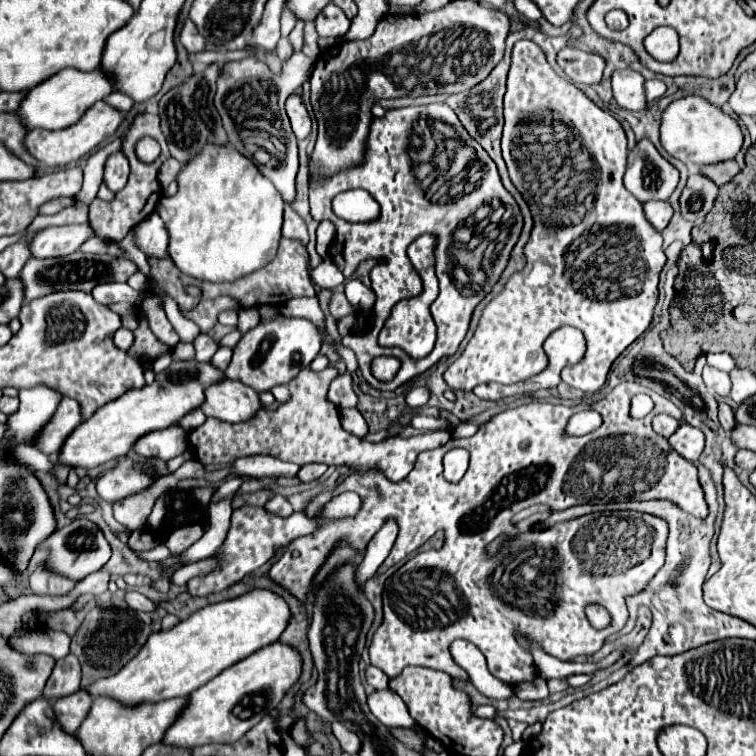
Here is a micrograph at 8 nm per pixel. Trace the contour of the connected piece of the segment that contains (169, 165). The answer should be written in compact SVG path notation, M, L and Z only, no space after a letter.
M170 158L170 160L166 160L166 162L162 164L162 168L160 168L160 172L158 172L158 180L160 180L160 184L162 184L164 190L166 190L168 184L176 178L176 174L180 172L180 168L182 168L182 164L180 164L178 160L174 160L174 158Z

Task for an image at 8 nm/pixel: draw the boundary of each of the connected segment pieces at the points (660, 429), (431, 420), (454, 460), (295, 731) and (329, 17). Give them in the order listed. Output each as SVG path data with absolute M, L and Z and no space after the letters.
M656 414L654 420L652 420L652 424L654 424L654 430L656 430L658 434L662 434L664 438L670 438L672 432L680 426L680 422L678 422L676 418L668 416L668 414Z
M416 414L408 426L416 428L416 430L440 430L444 426L444 422L440 418L434 418L434 416L422 416L422 414Z
M450 450L446 456L444 456L444 478L448 482L458 482L462 480L462 476L466 474L468 470L468 452L466 450Z
M304 718L292 726L292 738L294 738L296 744L304 744L306 742L308 732L306 732L306 720Z
M328 4L314 20L316 24L316 30L318 30L318 36L344 36L346 30L350 28L350 20L346 20L346 14L334 6L334 4Z

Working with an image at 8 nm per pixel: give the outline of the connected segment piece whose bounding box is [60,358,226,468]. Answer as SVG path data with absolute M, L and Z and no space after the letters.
M194 358L182 362L174 360L168 370L156 374L152 384L146 384L138 390L128 390L116 402L108 402L92 418L80 424L64 442L60 450L60 462L68 466L94 468L118 456L126 456L134 442L144 434L174 426L188 412L200 408L200 404L204 404L204 390L222 378L226 378L224 372L212 362L200 362L198 366Z

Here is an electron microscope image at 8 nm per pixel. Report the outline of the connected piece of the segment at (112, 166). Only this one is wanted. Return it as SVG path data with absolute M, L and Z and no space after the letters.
M116 152L104 164L104 180L102 182L112 192L120 192L126 186L126 182L128 182L128 174L130 174L128 160L124 158L122 152Z

